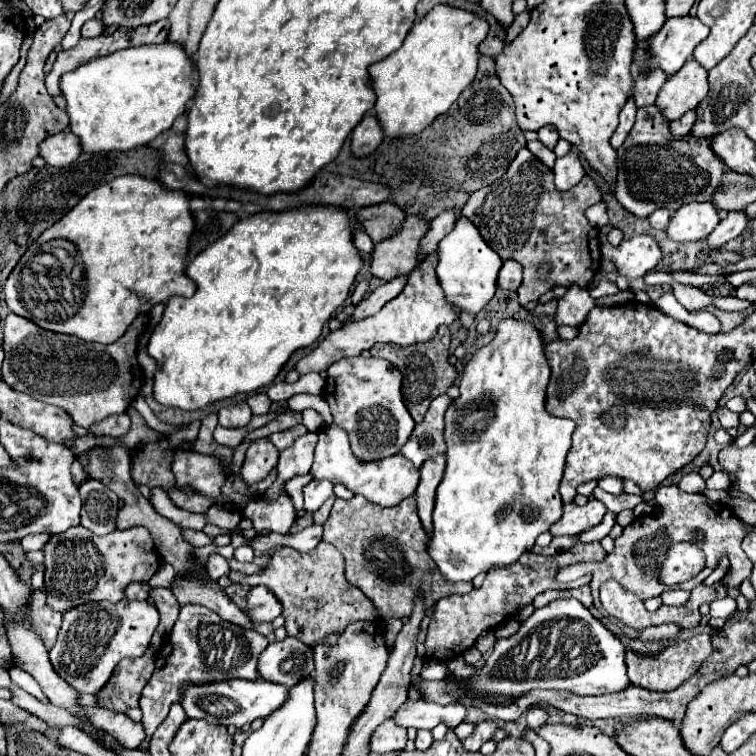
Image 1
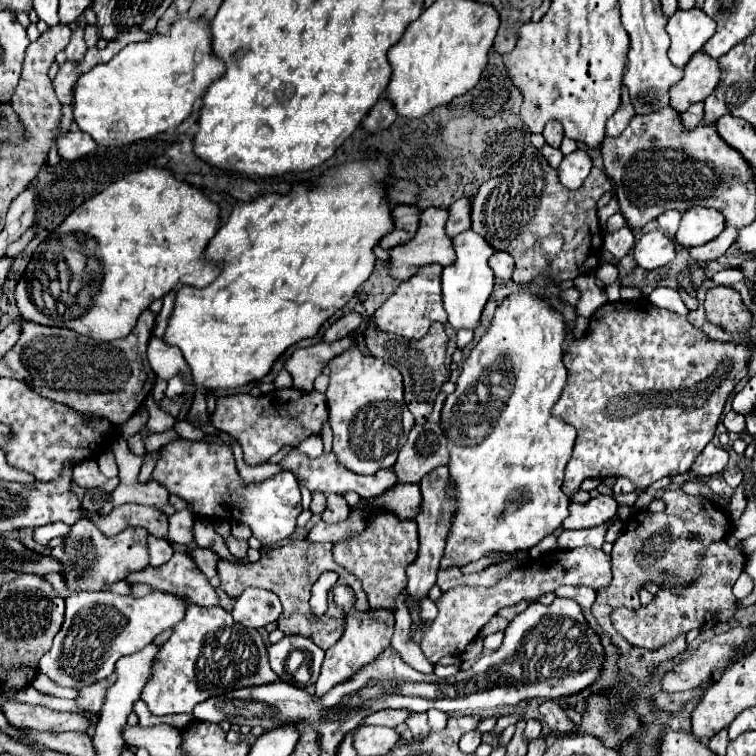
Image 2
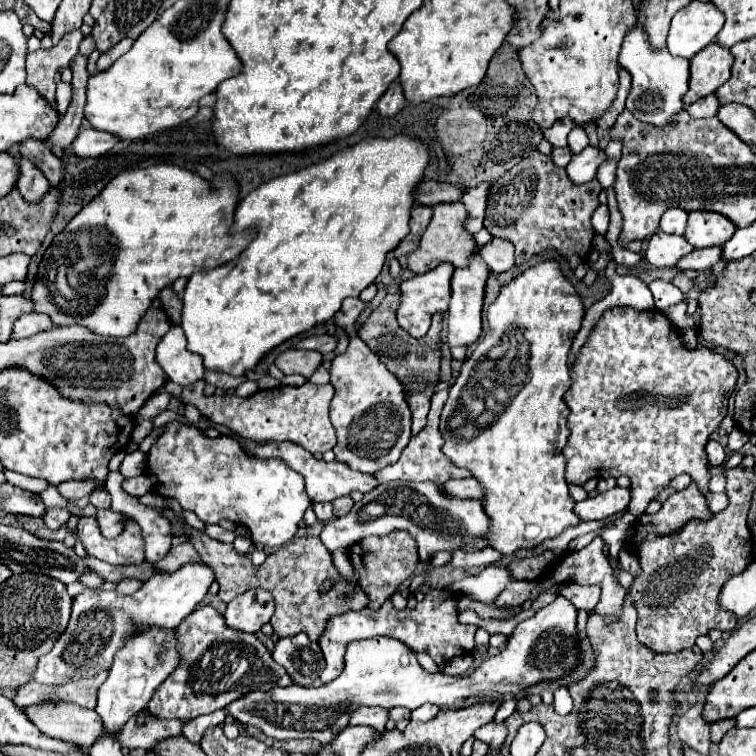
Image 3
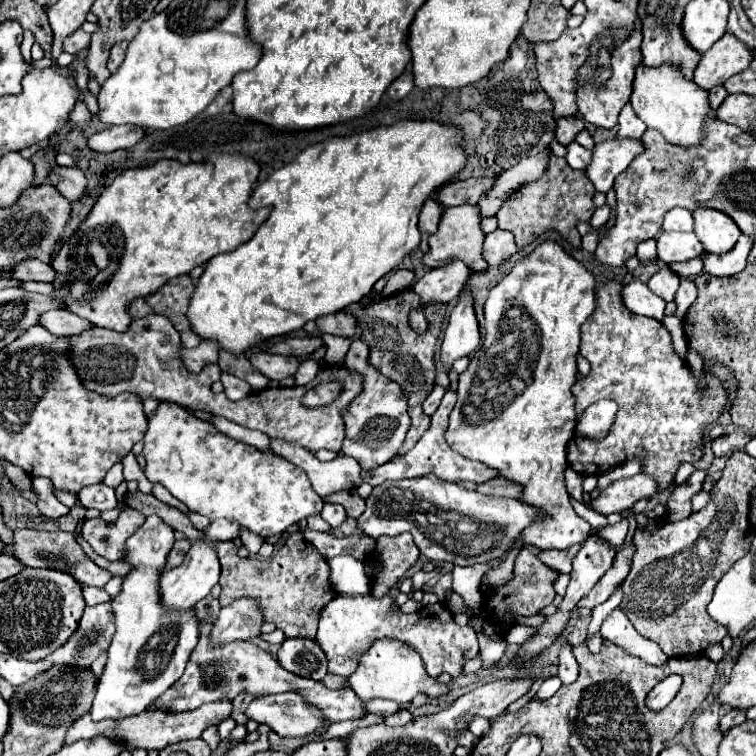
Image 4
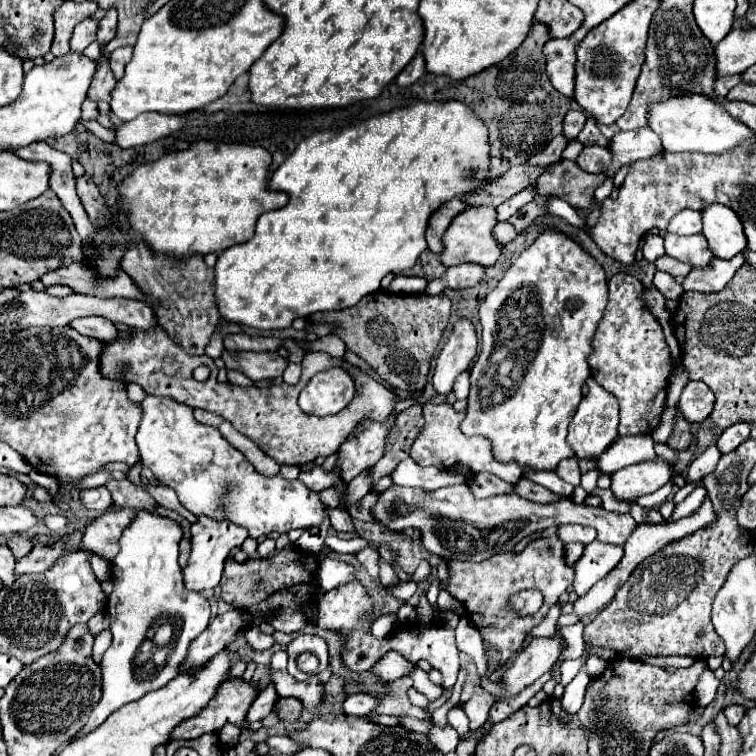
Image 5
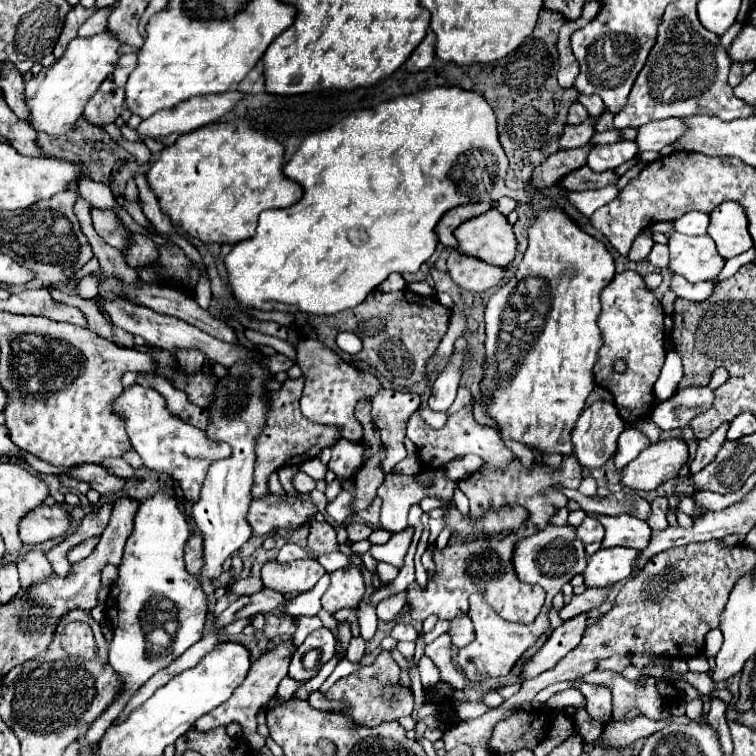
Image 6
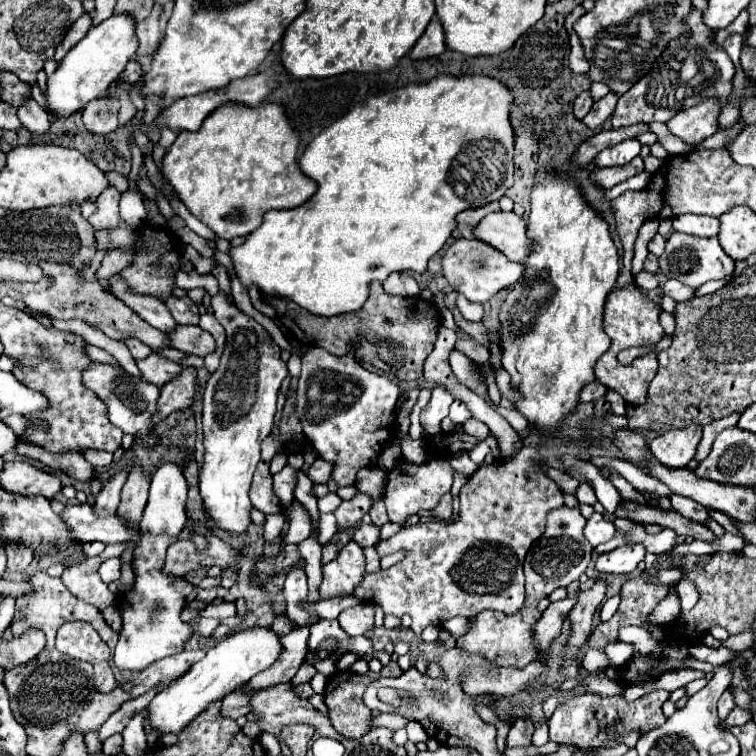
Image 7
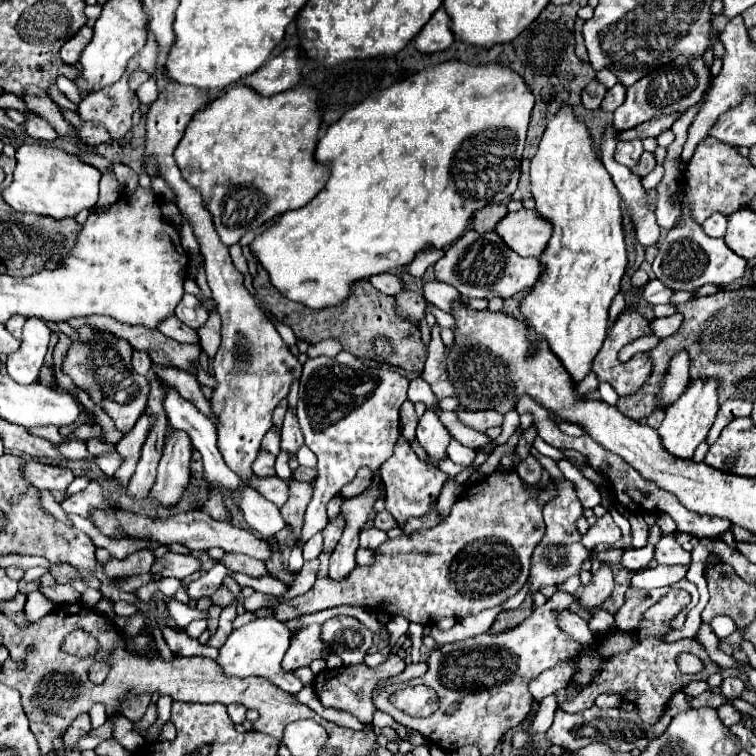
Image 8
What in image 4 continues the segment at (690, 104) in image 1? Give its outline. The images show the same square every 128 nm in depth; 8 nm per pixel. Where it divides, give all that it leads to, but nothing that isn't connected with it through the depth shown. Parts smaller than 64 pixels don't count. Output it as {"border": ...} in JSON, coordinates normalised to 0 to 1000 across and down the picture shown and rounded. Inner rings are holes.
{"border":[[[958,45],[937,69],[929,71],[921,93],[918,111],[929,119],[958,111],[966,101],[981,95],[995,79],[995,66],[981,58],[974,48]]]}

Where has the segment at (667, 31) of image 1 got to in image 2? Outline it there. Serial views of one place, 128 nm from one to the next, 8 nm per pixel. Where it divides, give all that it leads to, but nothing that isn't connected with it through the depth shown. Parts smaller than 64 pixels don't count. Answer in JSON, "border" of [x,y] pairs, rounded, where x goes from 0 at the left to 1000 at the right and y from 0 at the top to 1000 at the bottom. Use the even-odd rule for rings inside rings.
{"border":[[[923,11],[897,13],[886,21],[881,40],[889,56],[884,77],[892,87],[905,90],[915,71],[926,69],[929,61],[942,50],[942,45],[947,42],[947,29],[931,21],[931,16]]]}

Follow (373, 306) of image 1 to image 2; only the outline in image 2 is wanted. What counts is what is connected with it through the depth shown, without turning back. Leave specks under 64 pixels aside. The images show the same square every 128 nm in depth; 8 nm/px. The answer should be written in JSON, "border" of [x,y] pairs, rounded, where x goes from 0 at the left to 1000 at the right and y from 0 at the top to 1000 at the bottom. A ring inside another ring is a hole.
{"border":[[[460,413],[458,418],[447,421],[447,423],[431,437],[431,444],[429,444],[426,450],[442,452],[442,450],[447,450],[447,447],[455,447],[460,439],[471,437],[471,434],[476,431],[476,426],[479,426],[479,418],[476,418],[474,413]]]}

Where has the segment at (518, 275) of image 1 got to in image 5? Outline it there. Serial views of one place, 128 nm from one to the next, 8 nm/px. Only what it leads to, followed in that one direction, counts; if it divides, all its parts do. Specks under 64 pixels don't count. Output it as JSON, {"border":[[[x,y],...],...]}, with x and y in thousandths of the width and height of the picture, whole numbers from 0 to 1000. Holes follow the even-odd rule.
{"border":[[[667,294],[667,296],[656,296],[656,299],[653,299],[651,312],[653,312],[653,317],[656,317],[661,325],[669,325],[672,320],[677,320],[677,317],[683,315],[683,304],[677,302],[677,296]]]}

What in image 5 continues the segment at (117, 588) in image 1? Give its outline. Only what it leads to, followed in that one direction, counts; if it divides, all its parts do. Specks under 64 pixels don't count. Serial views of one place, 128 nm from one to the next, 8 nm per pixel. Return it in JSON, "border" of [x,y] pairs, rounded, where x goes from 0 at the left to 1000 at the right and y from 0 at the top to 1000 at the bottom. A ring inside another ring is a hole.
{"border":[[[159,672],[156,677],[140,677],[135,683],[130,683],[124,690],[119,690],[114,696],[111,712],[108,712],[108,725],[116,725],[119,730],[127,730],[132,738],[138,738],[140,743],[148,743],[156,733],[156,698],[164,698],[164,690],[159,688],[156,693],[156,683],[161,685],[161,680],[167,683],[167,696],[180,685],[180,677],[172,672]]]}

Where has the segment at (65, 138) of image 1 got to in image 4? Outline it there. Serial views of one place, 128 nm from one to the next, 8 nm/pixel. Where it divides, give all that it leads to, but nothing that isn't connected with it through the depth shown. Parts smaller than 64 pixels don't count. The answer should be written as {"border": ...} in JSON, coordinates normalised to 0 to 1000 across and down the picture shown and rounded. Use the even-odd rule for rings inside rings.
{"border":[[[146,167],[140,172],[132,172],[116,183],[116,196],[124,201],[151,201],[159,196],[172,196],[180,188],[190,183],[190,175],[185,169],[169,169],[169,167]]]}

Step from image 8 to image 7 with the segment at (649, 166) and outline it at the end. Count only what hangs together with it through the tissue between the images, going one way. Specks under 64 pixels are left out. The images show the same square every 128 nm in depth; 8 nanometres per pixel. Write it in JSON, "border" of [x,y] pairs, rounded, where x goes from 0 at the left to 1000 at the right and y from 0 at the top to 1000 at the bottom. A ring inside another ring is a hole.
{"border":[[[841,206],[833,217],[828,220],[812,220],[812,222],[788,222],[783,230],[780,230],[780,238],[796,249],[796,251],[807,251],[810,246],[815,246],[817,241],[825,241],[831,235],[836,235],[839,230],[849,228],[852,225],[852,214],[847,206]]]}

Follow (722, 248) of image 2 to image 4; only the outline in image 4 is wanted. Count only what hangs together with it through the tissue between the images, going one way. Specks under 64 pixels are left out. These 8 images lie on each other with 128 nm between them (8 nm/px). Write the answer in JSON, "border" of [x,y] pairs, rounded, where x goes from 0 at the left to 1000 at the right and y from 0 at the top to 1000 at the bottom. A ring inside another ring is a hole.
{"border":[[[931,333],[931,336],[926,336],[923,341],[910,344],[910,347],[886,349],[886,354],[889,354],[889,357],[897,362],[897,365],[902,365],[902,368],[918,368],[918,365],[923,365],[923,362],[929,360],[929,354],[931,354],[931,349],[929,349],[931,339],[934,339],[934,333]]]}

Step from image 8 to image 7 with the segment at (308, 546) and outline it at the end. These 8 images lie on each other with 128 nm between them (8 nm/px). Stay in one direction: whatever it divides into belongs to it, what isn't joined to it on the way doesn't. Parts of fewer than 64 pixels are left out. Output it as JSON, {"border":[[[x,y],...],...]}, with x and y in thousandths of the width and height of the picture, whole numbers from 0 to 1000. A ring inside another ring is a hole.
{"border":[[[423,680],[423,720],[431,720],[439,714],[439,709],[447,704],[447,690],[442,680]]]}

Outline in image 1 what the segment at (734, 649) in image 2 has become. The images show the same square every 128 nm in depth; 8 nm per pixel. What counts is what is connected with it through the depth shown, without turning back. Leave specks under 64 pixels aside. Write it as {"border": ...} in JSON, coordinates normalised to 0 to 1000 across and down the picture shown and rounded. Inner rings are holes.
{"border":[[[921,839],[915,844],[899,844],[897,852],[889,852],[865,868],[844,865],[836,857],[828,857],[825,876],[828,876],[831,894],[839,907],[849,907],[849,910],[865,913],[865,915],[884,915],[889,910],[897,910],[905,899],[910,899],[910,894],[915,894],[915,889],[921,889],[921,884],[926,884],[926,878],[931,876],[931,870],[937,870],[939,862],[942,862],[939,841]]]}

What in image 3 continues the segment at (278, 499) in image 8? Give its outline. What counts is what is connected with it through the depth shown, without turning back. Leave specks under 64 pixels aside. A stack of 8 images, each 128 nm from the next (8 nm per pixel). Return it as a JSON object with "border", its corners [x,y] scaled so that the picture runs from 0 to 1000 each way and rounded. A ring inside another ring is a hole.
{"border":[[[310,577],[315,585],[320,585],[328,595],[336,598],[336,603],[341,606],[368,606],[373,611],[378,611],[389,624],[399,627],[402,635],[405,635],[405,653],[410,656],[413,664],[439,664],[442,659],[450,659],[450,656],[460,656],[466,648],[476,648],[479,653],[495,648],[500,643],[497,632],[495,630],[487,630],[487,627],[476,627],[476,624],[466,624],[466,619],[460,619],[458,614],[450,614],[450,611],[429,611],[429,608],[418,608],[407,595],[397,593],[394,587],[365,587],[365,585],[354,585],[354,587],[331,587],[328,582],[317,579],[317,577]]]}

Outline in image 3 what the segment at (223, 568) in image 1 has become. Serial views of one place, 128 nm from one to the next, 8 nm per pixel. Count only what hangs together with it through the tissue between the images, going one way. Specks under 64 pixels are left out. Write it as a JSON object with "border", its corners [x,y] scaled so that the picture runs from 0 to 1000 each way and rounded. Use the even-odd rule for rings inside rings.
{"border":[[[246,714],[241,720],[233,720],[217,741],[205,745],[204,749],[212,754],[212,757],[230,757],[235,751],[241,751],[243,746],[251,746],[251,743],[265,743],[265,733],[257,728],[257,722]]]}

